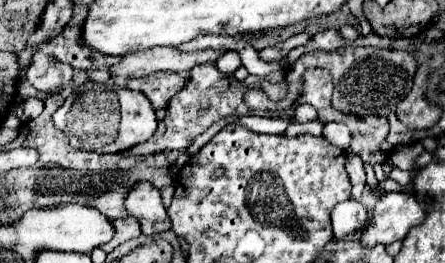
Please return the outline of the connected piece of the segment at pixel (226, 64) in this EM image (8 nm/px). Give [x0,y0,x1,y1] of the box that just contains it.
[215,51,242,74]

